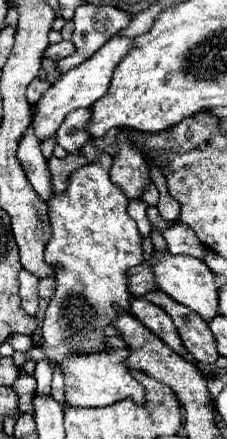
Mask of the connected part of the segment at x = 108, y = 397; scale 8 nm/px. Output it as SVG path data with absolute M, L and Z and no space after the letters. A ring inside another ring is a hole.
M109 349L91 355L71 355L61 365L65 375L67 403L71 407L107 407L121 399L133 399L137 405L145 405L145 389L133 379L125 360L129 357L127 349Z

